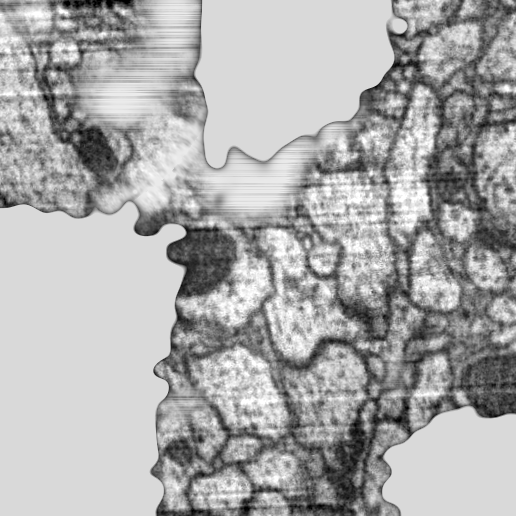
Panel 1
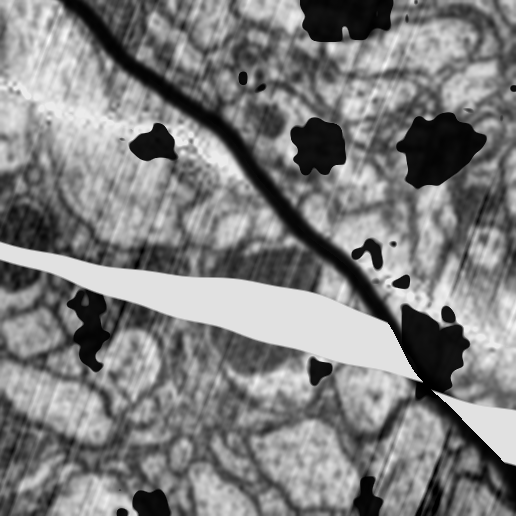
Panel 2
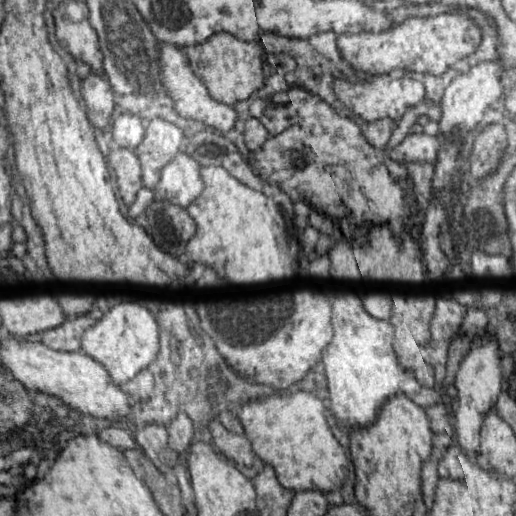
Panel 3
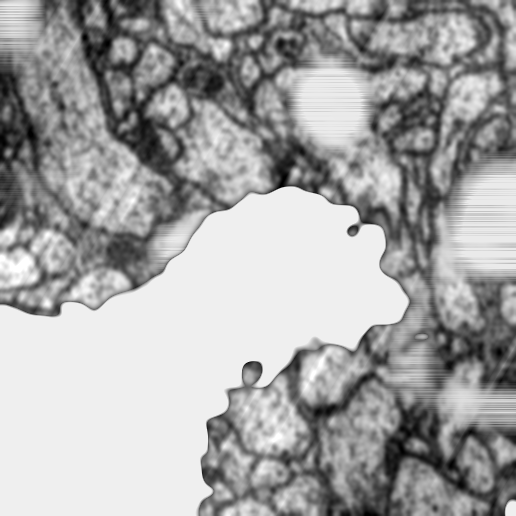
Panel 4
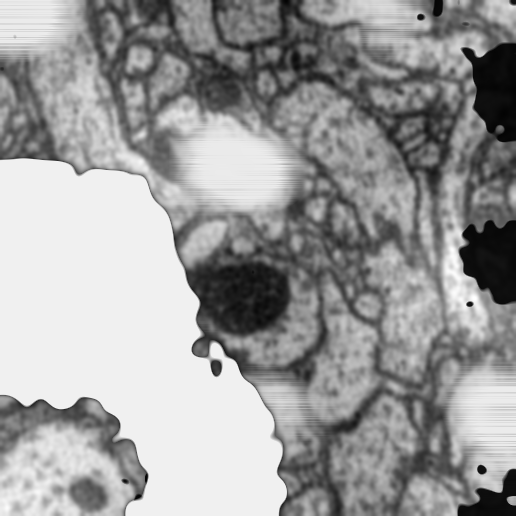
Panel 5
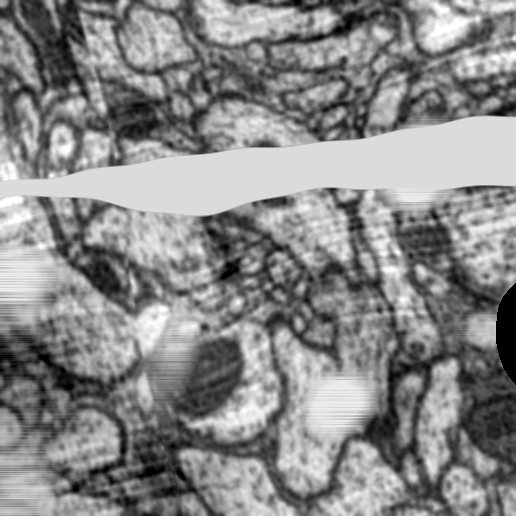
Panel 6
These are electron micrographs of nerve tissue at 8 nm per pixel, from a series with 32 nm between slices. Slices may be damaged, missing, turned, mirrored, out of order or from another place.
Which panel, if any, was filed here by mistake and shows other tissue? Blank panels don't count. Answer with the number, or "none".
none

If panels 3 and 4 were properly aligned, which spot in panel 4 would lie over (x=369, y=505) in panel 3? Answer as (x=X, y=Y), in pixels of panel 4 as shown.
(x=330, y=475)

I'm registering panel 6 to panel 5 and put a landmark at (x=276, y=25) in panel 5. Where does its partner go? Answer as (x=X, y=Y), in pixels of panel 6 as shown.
(x=179, y=50)

